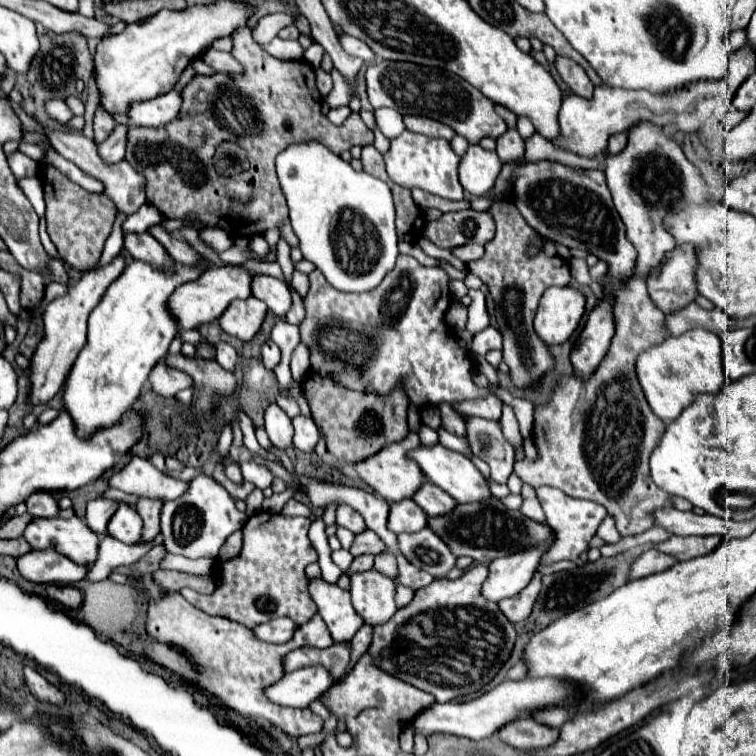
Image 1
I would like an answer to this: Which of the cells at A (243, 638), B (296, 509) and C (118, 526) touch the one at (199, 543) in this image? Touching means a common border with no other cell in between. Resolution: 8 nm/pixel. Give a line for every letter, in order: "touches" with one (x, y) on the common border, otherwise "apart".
A: apart
B: apart
C: apart

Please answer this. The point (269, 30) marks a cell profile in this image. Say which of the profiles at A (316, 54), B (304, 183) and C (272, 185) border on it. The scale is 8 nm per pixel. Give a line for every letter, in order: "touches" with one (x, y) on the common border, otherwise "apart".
A: apart
B: apart
C: touches (253, 38)

